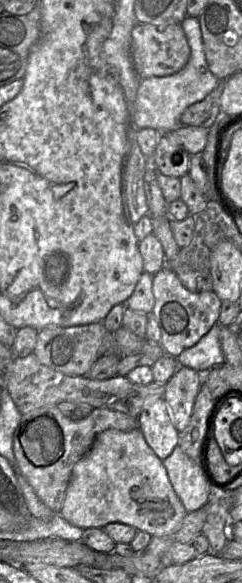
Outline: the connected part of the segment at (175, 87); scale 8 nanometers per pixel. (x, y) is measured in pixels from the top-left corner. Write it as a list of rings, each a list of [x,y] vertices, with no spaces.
[[[186,16],[182,21],[181,26],[184,30],[190,47],[189,60],[180,71],[172,75],[149,77],[141,80],[133,108],[132,123],[135,128],[152,128],[161,134],[174,130],[179,125],[181,125],[180,118],[186,108],[196,102],[203,100],[218,85],[220,81],[225,81],[219,80],[208,67],[198,18]]]

